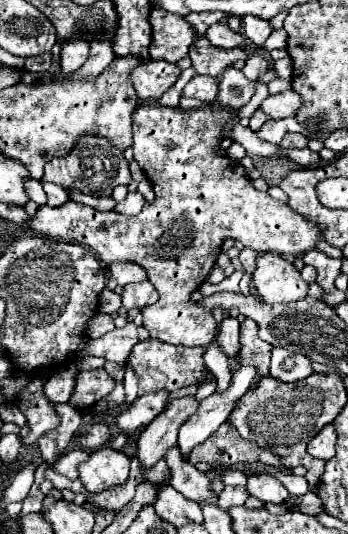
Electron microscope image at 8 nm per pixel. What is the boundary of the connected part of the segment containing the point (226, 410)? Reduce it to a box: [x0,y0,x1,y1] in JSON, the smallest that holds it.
[178,368,256,460]

